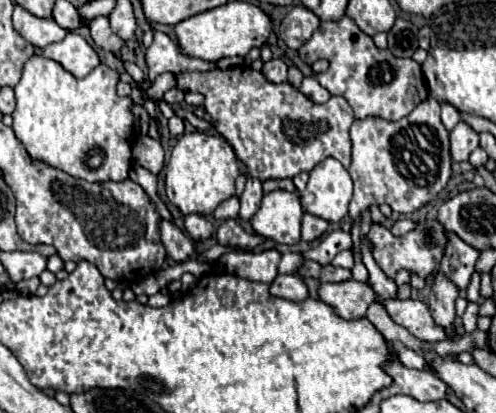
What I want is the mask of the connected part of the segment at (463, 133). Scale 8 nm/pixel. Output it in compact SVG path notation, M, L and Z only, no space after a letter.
M459 122L451 132L451 156L455 162L467 160L469 154L479 146L479 134L467 124Z

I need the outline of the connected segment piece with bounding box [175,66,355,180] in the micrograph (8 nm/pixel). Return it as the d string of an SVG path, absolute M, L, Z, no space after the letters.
M233 66L227 70L211 72L181 72L175 74L177 88L183 92L201 92L205 96L205 110L215 122L215 130L233 146L235 154L247 164L249 176L267 180L267 178L293 178L299 172L311 172L313 166L333 156L345 168L351 164L351 138L349 128L355 120L351 106L341 96L331 96L325 104L313 104L289 82L273 84L261 72L249 66Z

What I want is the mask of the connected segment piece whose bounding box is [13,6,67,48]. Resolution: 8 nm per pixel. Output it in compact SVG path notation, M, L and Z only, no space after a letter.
M15 6L13 12L13 26L15 30L35 48L45 48L47 44L61 42L67 34L65 28L61 28L55 20L43 20L33 16L21 6Z

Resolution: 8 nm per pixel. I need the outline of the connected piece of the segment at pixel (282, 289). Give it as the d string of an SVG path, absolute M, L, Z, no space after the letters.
M279 274L273 280L273 284L269 286L269 290L271 290L273 296L287 298L287 300L293 300L293 302L301 302L309 296L307 284L299 276L293 276L293 274Z

